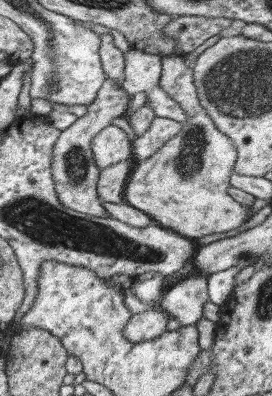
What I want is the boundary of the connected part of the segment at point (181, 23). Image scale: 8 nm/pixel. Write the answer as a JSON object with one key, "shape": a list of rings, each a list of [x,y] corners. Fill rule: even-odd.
{"shape":[[[182,16],[163,26],[163,34],[171,36],[177,42],[175,54],[183,57],[191,53],[208,38],[220,34],[230,27],[232,19],[208,18],[202,16]]]}

